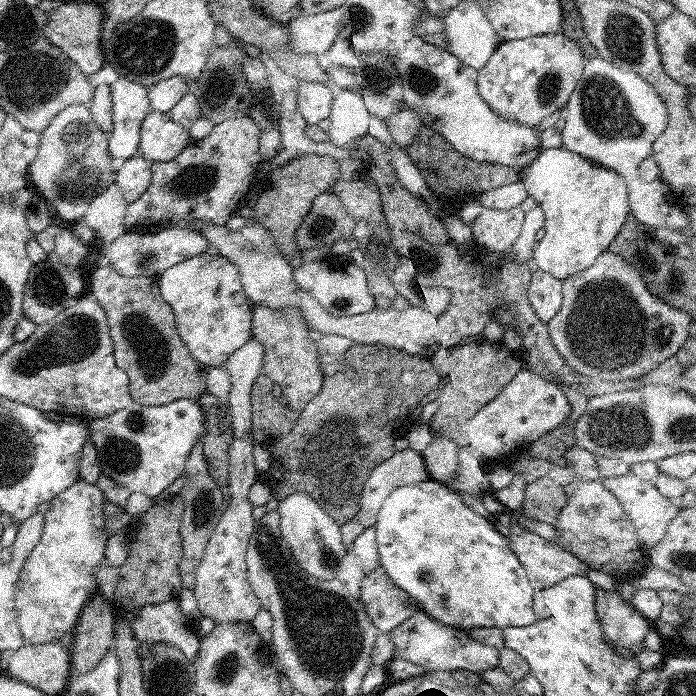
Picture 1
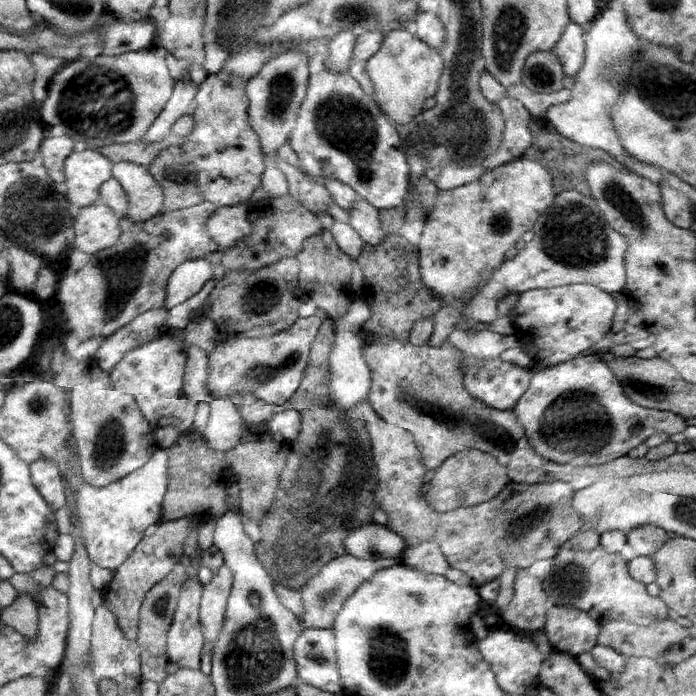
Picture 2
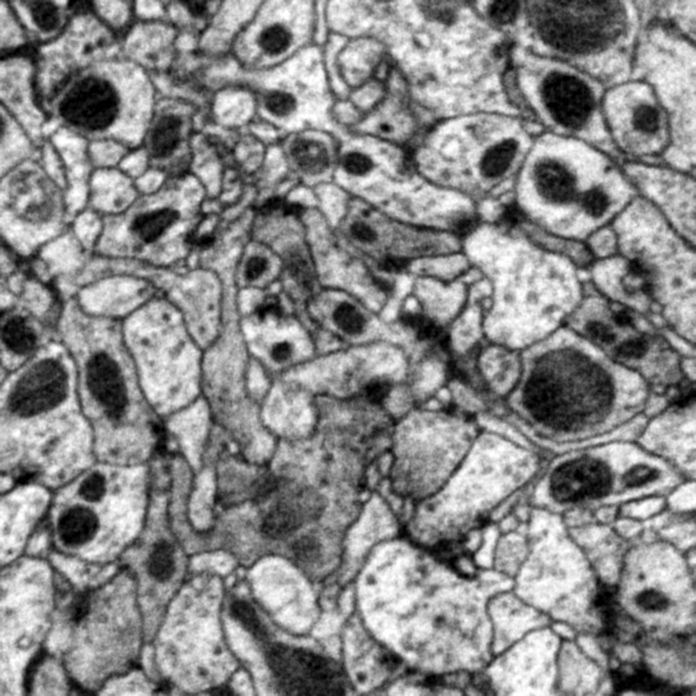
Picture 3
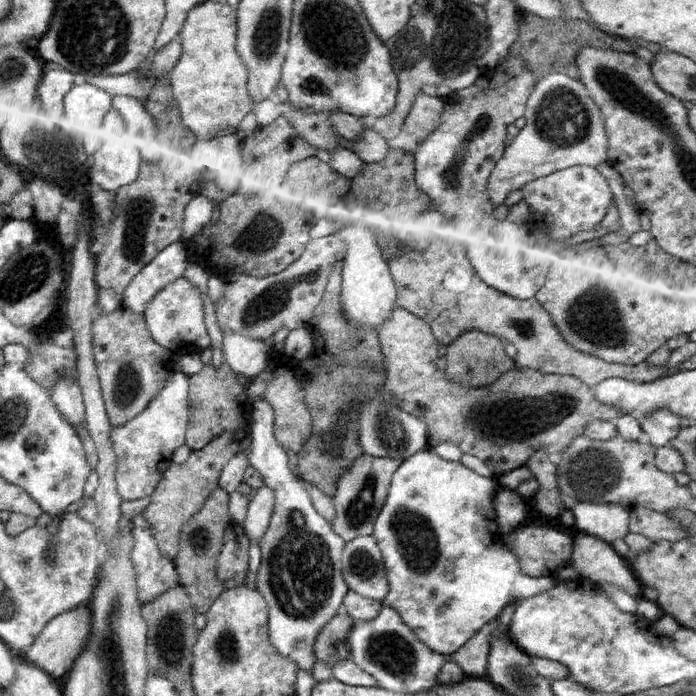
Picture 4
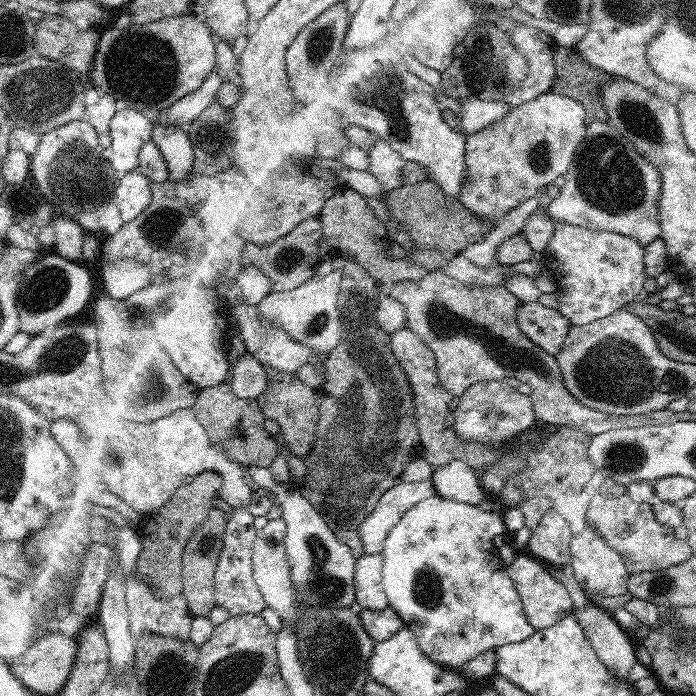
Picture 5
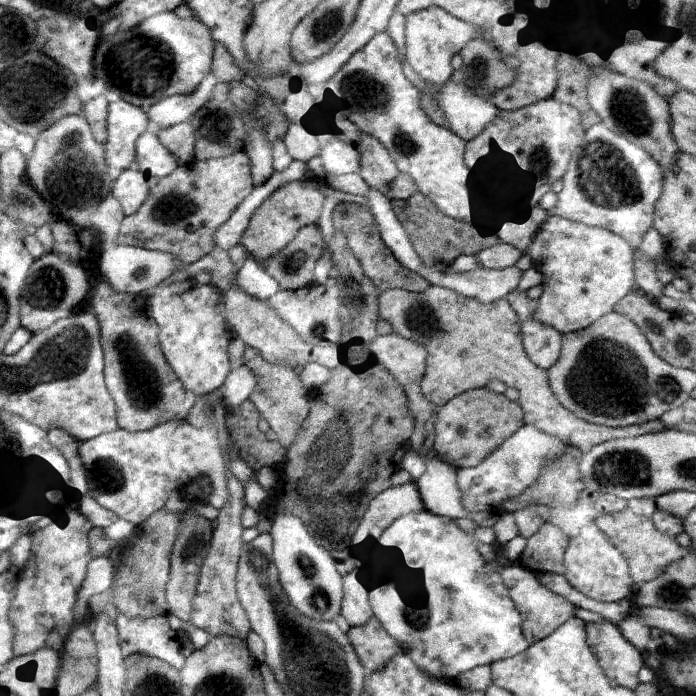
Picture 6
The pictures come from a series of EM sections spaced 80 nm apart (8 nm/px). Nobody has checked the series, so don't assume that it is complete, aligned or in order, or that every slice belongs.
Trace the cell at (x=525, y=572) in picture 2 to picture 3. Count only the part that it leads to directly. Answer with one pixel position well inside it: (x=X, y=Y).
(x=513, y=548)

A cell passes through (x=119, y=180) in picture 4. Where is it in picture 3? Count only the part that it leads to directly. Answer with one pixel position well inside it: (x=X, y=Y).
(x=88, y=226)

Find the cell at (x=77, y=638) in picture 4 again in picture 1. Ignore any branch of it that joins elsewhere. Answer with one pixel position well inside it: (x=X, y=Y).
(x=46, y=667)

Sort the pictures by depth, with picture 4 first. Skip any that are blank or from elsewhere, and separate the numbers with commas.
4, 2, 5, 6, 1, 3

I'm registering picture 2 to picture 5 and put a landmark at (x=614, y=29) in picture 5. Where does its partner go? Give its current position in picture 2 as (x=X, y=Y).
(x=589, y=100)

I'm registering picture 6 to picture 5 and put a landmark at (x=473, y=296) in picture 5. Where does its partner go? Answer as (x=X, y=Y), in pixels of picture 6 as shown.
(x=468, y=304)

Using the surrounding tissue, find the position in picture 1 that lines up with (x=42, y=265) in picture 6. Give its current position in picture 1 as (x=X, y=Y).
(x=44, y=264)

